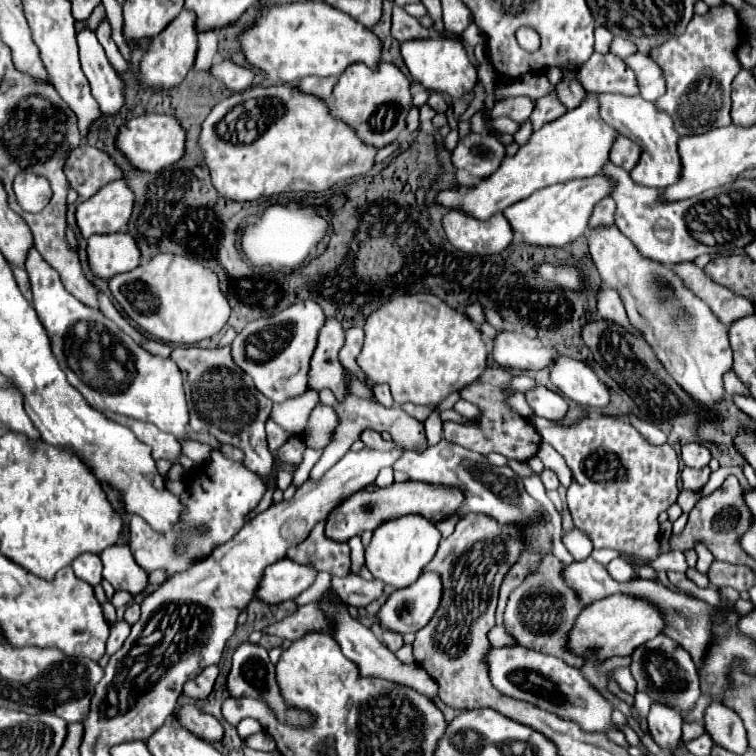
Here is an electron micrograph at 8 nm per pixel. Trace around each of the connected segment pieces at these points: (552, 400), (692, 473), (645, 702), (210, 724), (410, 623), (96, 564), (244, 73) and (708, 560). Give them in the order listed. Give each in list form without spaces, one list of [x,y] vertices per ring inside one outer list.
[[[538,385],[534,391],[526,393],[526,399],[528,399],[530,407],[534,409],[534,413],[538,417],[546,417],[550,421],[562,419],[566,415],[566,411],[568,411],[566,399],[560,393],[550,391],[550,389],[542,387],[542,385]]]
[[[684,467],[682,471],[682,485],[684,489],[700,489],[706,485],[708,477],[710,477],[710,467],[702,467],[702,469],[690,469],[690,467]]]
[[[640,691],[636,693],[636,703],[634,703],[638,715],[640,715],[640,729],[642,733],[648,733],[648,723],[646,723],[646,717],[648,717],[648,711],[650,711],[650,695],[642,695]]]
[[[182,705],[182,707],[176,711],[176,719],[178,719],[178,723],[180,723],[182,727],[186,727],[188,731],[192,731],[194,735],[198,735],[198,737],[204,739],[204,741],[218,743],[218,741],[222,741],[222,737],[224,737],[222,723],[220,723],[216,717],[198,711],[194,705]]]
[[[422,573],[416,583],[404,589],[396,589],[388,601],[376,613],[380,627],[394,633],[416,633],[422,629],[434,607],[438,607],[438,595],[442,595],[442,583],[434,573]]]
[[[96,553],[80,555],[78,559],[74,559],[72,569],[82,581],[86,581],[90,585],[98,585],[102,581],[102,561]]]
[[[218,61],[210,67],[210,71],[214,77],[224,81],[224,85],[232,91],[250,89],[252,81],[256,77],[252,67],[242,67],[242,65],[236,65],[234,61]]]
[[[698,547],[696,553],[698,553],[696,569],[698,569],[700,573],[708,573],[708,569],[710,569],[710,565],[712,565],[712,561],[714,561],[714,555],[710,555],[710,551],[706,551],[706,547]]]

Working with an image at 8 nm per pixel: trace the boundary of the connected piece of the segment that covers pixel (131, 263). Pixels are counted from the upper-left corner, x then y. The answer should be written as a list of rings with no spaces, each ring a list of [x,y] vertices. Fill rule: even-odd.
[[[124,231],[110,235],[92,235],[88,239],[86,253],[92,275],[100,279],[110,279],[112,275],[132,271],[140,261],[138,245]]]

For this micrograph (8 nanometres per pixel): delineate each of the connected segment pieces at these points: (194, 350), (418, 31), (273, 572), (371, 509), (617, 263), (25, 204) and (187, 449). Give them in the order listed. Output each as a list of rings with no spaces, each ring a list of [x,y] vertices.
[[[176,347],[172,359],[184,371],[184,393],[190,413],[192,431],[208,431],[220,443],[234,445],[244,451],[244,465],[267,480],[268,491],[262,501],[252,510],[250,517],[265,511],[273,503],[272,496],[276,489],[276,480],[272,479],[272,453],[266,447],[264,423],[270,417],[272,403],[262,395],[250,375],[246,375],[232,359],[230,347],[216,349],[198,349],[198,347]]]
[[[394,5],[394,13],[392,13],[392,37],[398,39],[400,43],[410,41],[410,39],[428,39],[430,37],[430,29],[422,27],[416,17],[410,17],[408,13],[404,13],[402,7]]]
[[[286,557],[266,567],[262,585],[258,587],[256,595],[266,603],[282,603],[306,591],[314,583],[316,575],[318,571],[310,567],[310,563],[304,565]]]
[[[406,481],[406,483],[392,483],[390,487],[378,487],[368,485],[348,499],[344,499],[330,515],[326,517],[324,535],[332,541],[348,541],[354,535],[362,535],[364,531],[374,531],[384,521],[390,521],[394,517],[402,517],[408,513],[420,513],[428,515],[430,521],[440,519],[442,515],[450,515],[450,511],[460,511],[462,505],[462,493],[448,489],[448,487],[434,487],[418,481]]]
[[[616,225],[588,229],[586,239],[602,285],[618,291],[630,323],[644,333],[646,343],[656,351],[674,381],[692,397],[700,399],[704,407],[712,407],[720,401],[726,395],[722,391],[722,375],[732,367],[728,329],[692,291],[682,287],[682,281],[668,265],[638,255],[630,239],[626,239]]]
[[[20,173],[14,181],[14,193],[16,201],[24,211],[42,211],[46,203],[50,201],[50,183],[38,175]]]
[[[188,439],[188,441],[182,441],[182,453],[184,453],[186,457],[190,457],[194,463],[206,465],[206,461],[210,459],[210,445]]]

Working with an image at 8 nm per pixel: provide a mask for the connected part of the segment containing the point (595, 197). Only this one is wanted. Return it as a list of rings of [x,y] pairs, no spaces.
[[[594,175],[590,179],[574,179],[570,183],[546,187],[530,195],[530,199],[522,199],[522,203],[514,203],[514,207],[508,207],[504,211],[504,217],[508,219],[512,231],[516,235],[522,235],[522,241],[526,245],[564,247],[586,231],[594,203],[610,195],[610,187],[612,183],[604,175]]]

